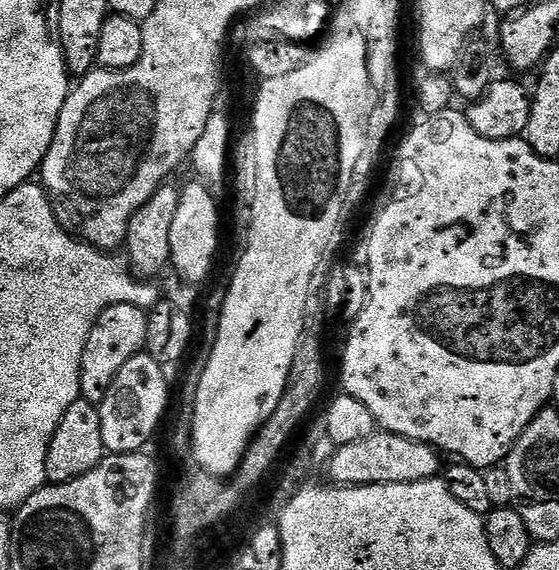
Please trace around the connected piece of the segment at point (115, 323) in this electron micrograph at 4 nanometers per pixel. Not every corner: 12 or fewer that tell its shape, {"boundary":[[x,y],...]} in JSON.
{"boundary":[[112,304],[80,360],[80,395],[101,404],[143,353],[147,311]]}

